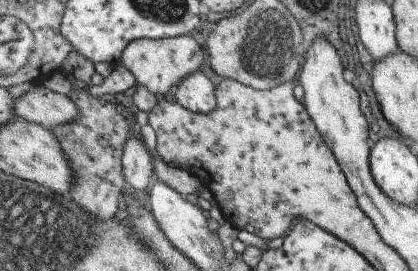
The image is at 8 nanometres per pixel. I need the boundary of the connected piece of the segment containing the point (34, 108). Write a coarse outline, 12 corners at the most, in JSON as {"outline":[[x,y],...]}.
{"outline":[[42,84],[16,99],[16,115],[52,131],[79,118],[68,94]]}

